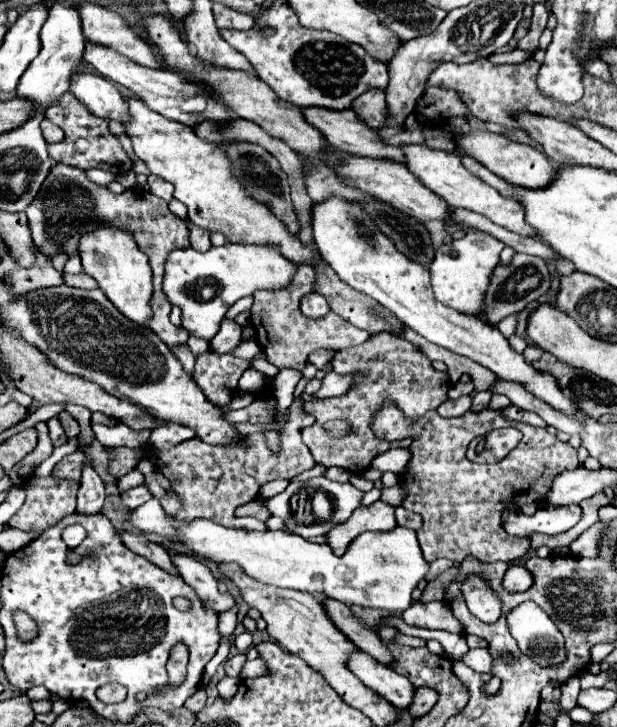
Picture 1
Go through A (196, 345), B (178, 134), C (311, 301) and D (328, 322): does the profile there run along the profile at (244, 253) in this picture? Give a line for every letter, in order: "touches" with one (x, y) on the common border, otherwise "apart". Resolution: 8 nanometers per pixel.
A: touches (199, 337)
B: touches (267, 243)
C: apart
D: touches (279, 289)

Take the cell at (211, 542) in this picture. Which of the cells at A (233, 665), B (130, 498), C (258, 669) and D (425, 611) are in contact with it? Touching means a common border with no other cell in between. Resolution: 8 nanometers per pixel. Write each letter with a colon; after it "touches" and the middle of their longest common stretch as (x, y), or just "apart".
A: apart
B: touches (141, 504)
C: apart
D: touches (406, 608)

